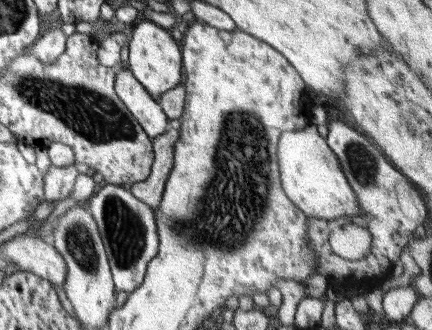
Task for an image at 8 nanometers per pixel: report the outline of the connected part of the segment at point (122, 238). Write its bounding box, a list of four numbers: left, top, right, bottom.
[85,183,159,294]

